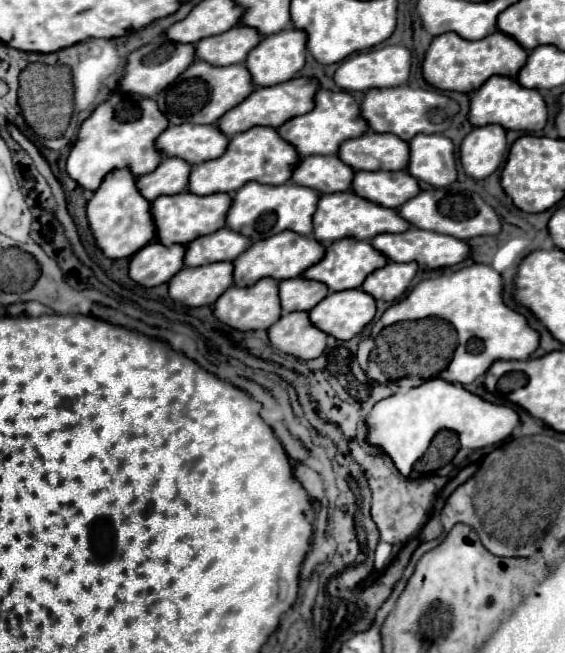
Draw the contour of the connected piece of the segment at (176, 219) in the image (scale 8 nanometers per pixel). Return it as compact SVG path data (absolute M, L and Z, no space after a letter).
M180 192L172 196L158 196L152 202L152 216L156 224L156 236L162 244L190 244L192 240L212 234L224 228L224 212L228 212L230 196L216 192L216 196L192 196L192 192Z

